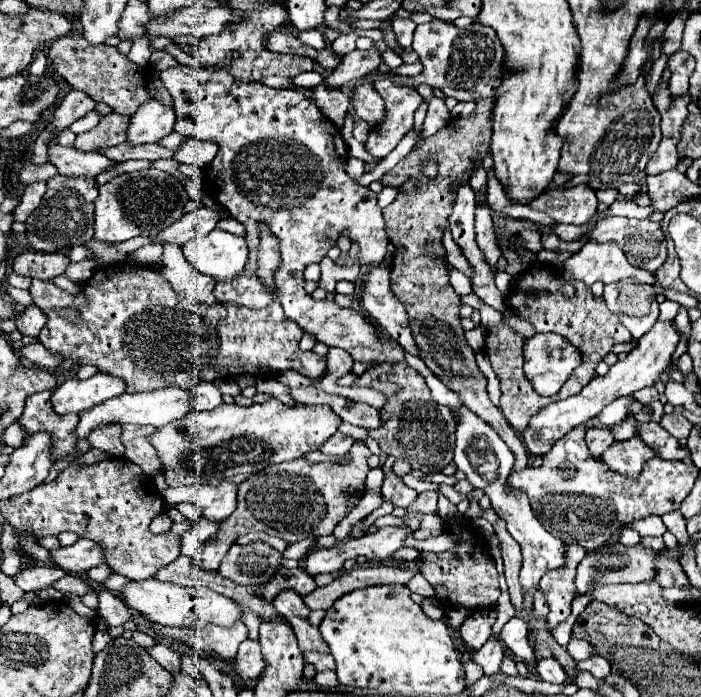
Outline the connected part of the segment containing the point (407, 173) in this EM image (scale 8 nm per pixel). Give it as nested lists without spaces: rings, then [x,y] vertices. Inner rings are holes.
[[[494,99],[476,101],[476,111],[468,119],[454,117],[452,123],[442,127],[436,135],[428,137],[420,149],[410,151],[406,159],[402,159],[380,179],[384,185],[390,187],[400,187],[410,177],[418,179],[416,195],[398,195],[394,203],[390,203],[388,209],[384,209],[386,233],[392,245],[396,247],[392,261],[392,293],[408,313],[412,335],[420,351],[430,353],[442,369],[462,377],[472,377],[480,373],[480,369],[476,365],[476,353],[468,345],[464,329],[460,325],[460,297],[448,283],[448,269],[444,267],[444,263],[436,263],[432,255],[440,255],[440,251],[444,249],[442,231],[446,227],[448,215],[452,213],[452,191],[460,183],[468,181],[472,171],[482,163],[482,153],[478,149],[490,147],[492,101]],[[426,159],[434,159],[438,163],[436,179],[428,179],[422,173],[422,163]],[[396,283],[404,283],[398,293]]]

